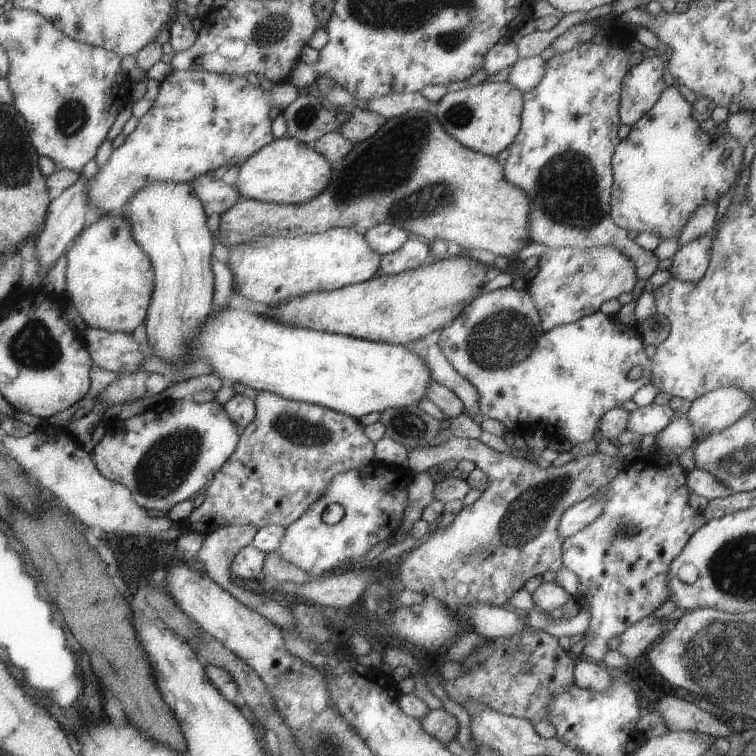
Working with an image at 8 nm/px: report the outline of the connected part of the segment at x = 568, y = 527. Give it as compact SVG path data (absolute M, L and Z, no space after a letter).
M591 495L574 504L562 514L558 532L563 539L574 536L585 526L592 524L604 512L604 500L600 496Z

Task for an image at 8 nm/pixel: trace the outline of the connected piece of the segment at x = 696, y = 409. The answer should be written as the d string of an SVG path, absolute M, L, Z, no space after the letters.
M719 388L694 400L687 410L686 418L692 424L697 442L732 426L751 407L752 398L744 390Z

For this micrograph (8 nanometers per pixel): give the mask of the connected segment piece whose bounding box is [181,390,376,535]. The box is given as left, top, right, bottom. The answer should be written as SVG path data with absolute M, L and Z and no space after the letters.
M264 390L259 392L255 398L256 405L256 418L246 427L239 429L240 440L236 450L230 455L230 458L222 465L222 468L215 474L215 477L211 480L208 486L205 487L205 501L198 508L194 507L192 513L186 520L182 521L184 529L194 530L194 532L202 532L202 534L210 534L216 528L222 528L222 526L238 526L238 525L250 525L254 526L256 530L264 528L268 525L280 525L283 527L290 526L293 522L296 522L298 518L312 506L312 502L316 502L324 492L326 492L326 486L328 482L340 474L340 472L346 472L346 470L360 470L370 463L375 458L375 442L372 442L365 433L365 426L362 426L359 419L348 416L348 414L340 413L336 410L326 408L326 406L318 404L310 404L308 402L290 400L280 396L280 394L274 394L274 392L268 392Z

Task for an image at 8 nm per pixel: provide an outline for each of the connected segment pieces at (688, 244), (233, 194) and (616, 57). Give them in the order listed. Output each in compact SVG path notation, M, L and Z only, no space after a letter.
M710 233L693 240L683 240L668 268L672 277L682 282L700 282L711 259L713 240Z
M213 172L194 178L191 184L208 217L211 214L224 214L243 198L235 184L230 185L222 179L214 178Z
M585 42L575 46L572 50L556 53L552 58L546 60L546 74L544 78L538 83L538 86L534 87L534 90L523 92L524 106L522 111L522 120L520 130L514 138L514 142L509 146L510 155L508 159L503 161L504 164L504 178L508 182L512 182L513 185L518 186L523 192L528 194L529 208L530 208L530 241L532 243L545 244L548 247L568 247L568 248L580 248L586 250L595 246L614 246L618 248L622 254L626 254L634 266L636 266L636 274L639 279L649 280L650 276L658 270L658 258L654 251L644 250L641 246L638 246L636 240L628 238L628 231L620 228L614 220L612 220L611 210L611 192L613 189L613 170L612 170L612 157L620 142L621 138L618 134L618 130L622 125L619 115L620 106L620 90L622 90L622 80L630 72L630 55L628 50L625 50L621 43L607 43L595 44L594 42Z

